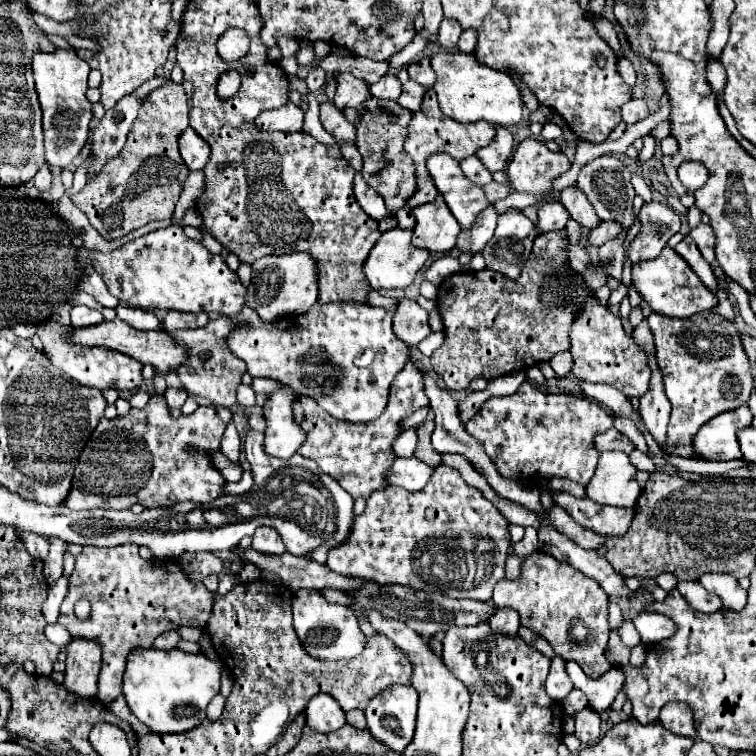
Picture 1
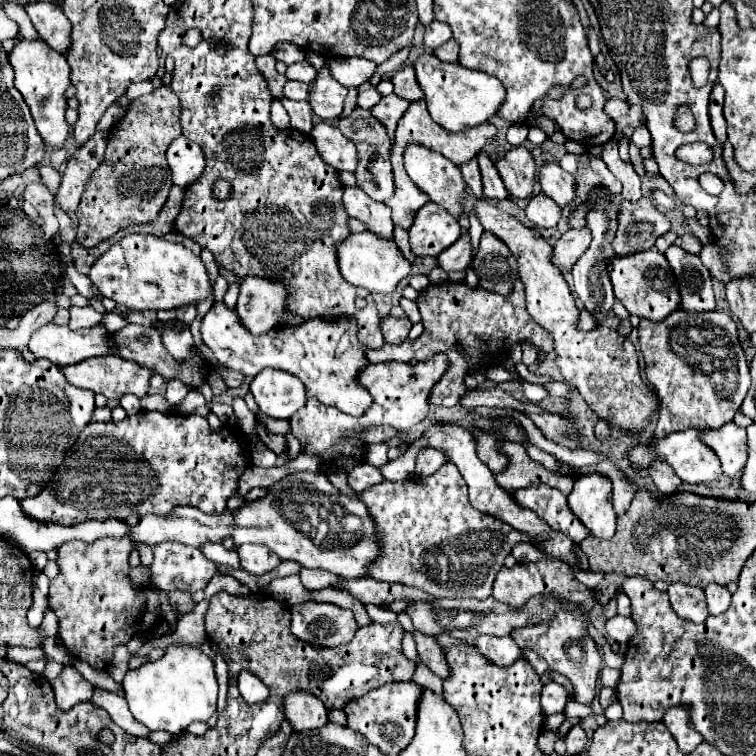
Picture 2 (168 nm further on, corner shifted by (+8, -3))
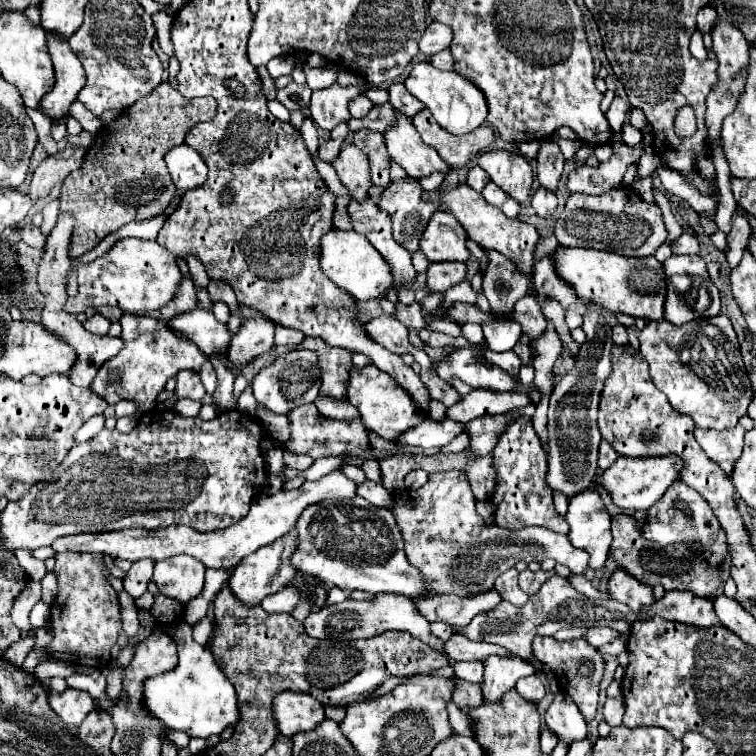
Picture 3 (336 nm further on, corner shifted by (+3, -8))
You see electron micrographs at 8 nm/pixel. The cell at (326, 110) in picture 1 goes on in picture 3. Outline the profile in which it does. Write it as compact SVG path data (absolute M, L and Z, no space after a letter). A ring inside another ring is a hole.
M349 144L341 150L337 160L333 162L333 168L337 170L337 176L341 184L349 190L353 200L367 200L367 190L373 186L369 178L369 162L357 146Z

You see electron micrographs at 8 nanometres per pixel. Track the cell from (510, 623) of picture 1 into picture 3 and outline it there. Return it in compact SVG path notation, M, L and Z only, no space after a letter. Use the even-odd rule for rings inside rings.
M489 656L485 662L485 682L483 682L483 702L493 704L501 702L501 698L515 686L515 682L523 676L535 674L531 662L521 658L501 658Z

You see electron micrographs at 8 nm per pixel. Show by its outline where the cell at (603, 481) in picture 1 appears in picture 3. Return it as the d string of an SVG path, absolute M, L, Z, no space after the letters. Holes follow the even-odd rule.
M585 490L585 492L577 494L577 496L573 496L569 500L569 510L567 510L565 520L569 524L569 534L567 534L569 542L575 548L581 548L581 550L585 550L589 554L589 568L591 570L603 568L613 538L611 538L611 516L607 514L599 492L597 490Z

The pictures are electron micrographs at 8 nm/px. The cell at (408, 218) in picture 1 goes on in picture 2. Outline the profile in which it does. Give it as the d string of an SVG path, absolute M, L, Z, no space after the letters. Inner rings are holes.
M396 225L396 227L394 227L394 239L396 239L398 245L402 245L404 255L408 255L408 257L414 261L414 255L410 253L410 247L408 247L408 231L406 231L406 229L400 229L400 227Z

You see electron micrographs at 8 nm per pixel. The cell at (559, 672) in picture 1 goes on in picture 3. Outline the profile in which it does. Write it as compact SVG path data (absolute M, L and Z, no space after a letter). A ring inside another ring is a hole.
M559 692L555 696L553 704L545 714L545 722L547 722L547 728L559 738L559 742L571 744L587 738L587 724L581 712L577 710L575 702L571 702L567 694Z

